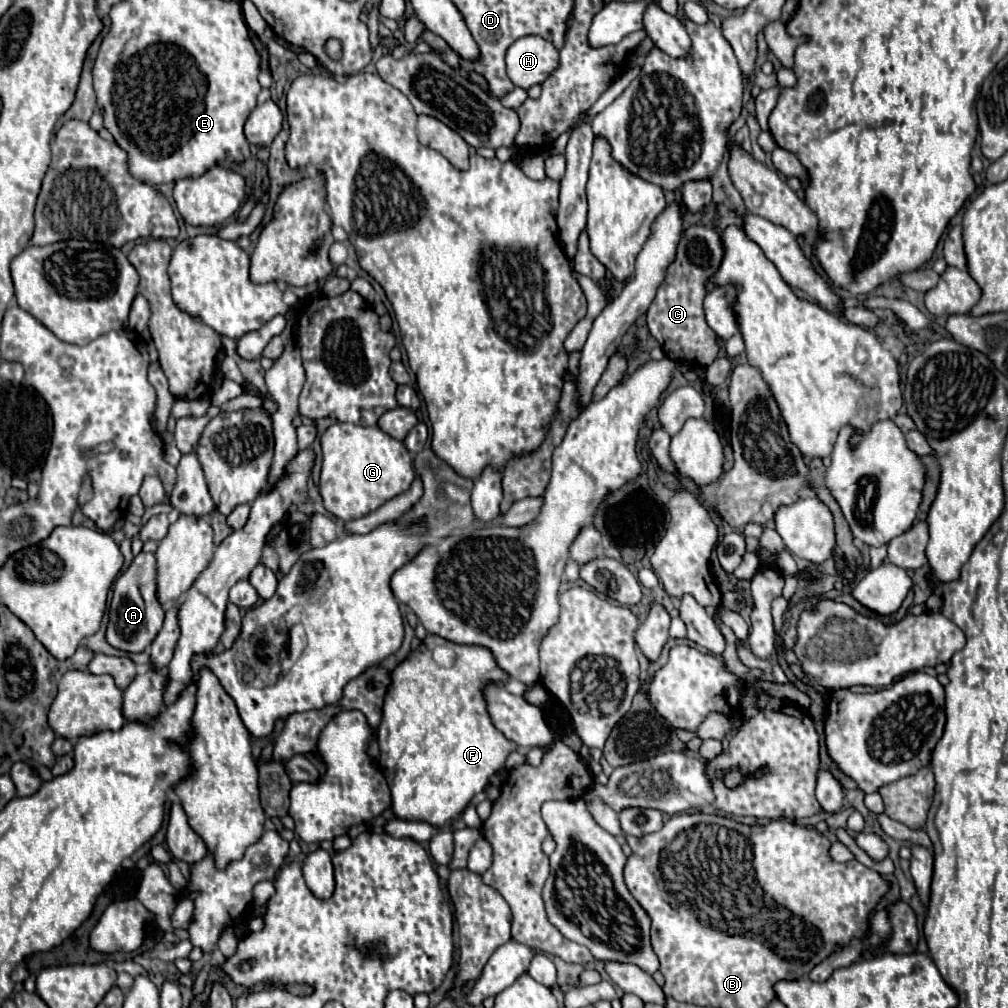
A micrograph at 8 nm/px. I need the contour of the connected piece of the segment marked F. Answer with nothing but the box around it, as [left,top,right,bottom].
[378,635,518,825]

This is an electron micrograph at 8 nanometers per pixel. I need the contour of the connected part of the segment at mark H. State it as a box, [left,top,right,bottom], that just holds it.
[506,37,560,89]

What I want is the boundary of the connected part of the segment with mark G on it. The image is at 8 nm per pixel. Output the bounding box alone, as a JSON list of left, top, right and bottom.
[320,423,414,521]

